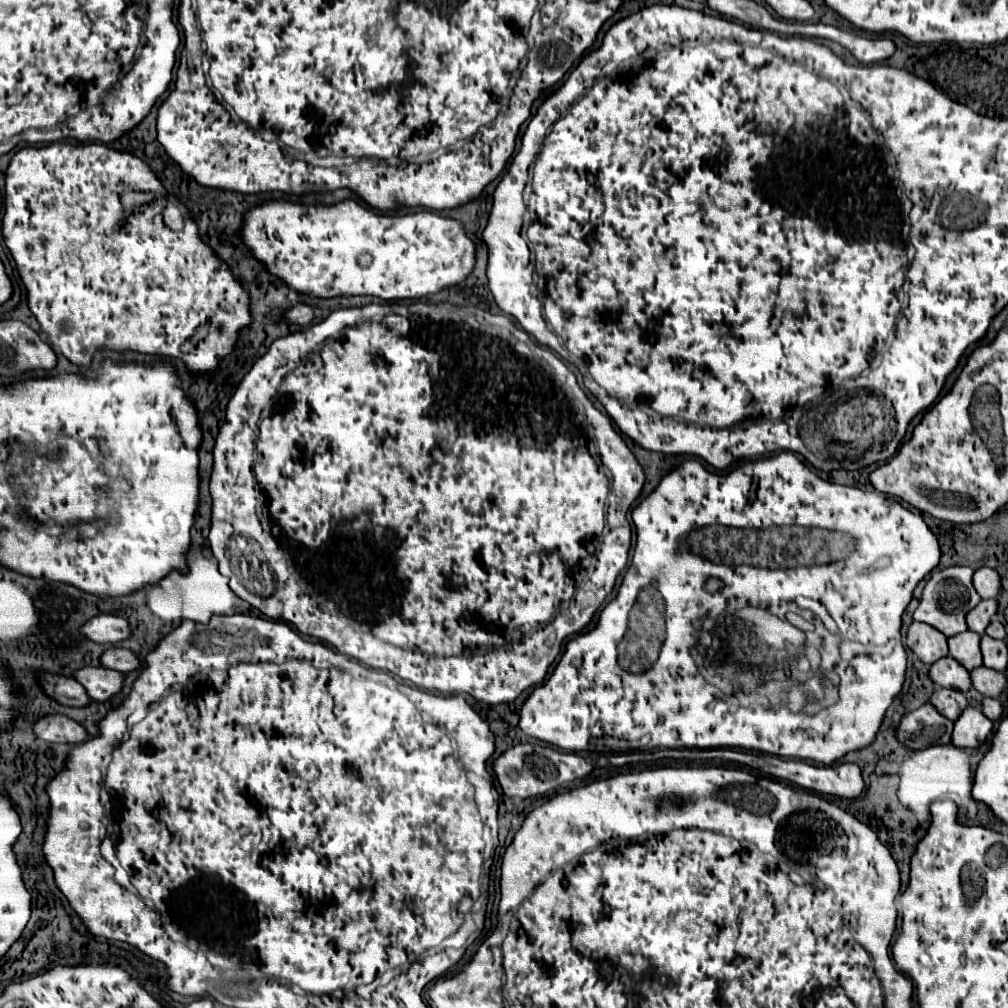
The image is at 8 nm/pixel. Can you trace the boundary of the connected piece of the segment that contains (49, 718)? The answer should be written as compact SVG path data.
M45 715L33 725L33 733L49 743L83 743L87 739L85 729L65 715Z

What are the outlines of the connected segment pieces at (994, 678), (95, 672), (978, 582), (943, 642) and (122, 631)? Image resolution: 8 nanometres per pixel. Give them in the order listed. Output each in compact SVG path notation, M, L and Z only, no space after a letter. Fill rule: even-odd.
M983 665L969 671L969 675L971 675L971 687L985 697L999 697L999 693L1007 687L1007 677L1001 671L993 671Z
M83 667L73 673L73 679L83 685L85 693L93 701L107 701L119 693L123 685L123 675L105 667Z
M981 567L973 573L973 587L981 595L981 599L993 599L999 593L999 575L995 569Z
M917 621L909 625L903 645L911 649L925 665L933 665L937 659L949 655L947 637L941 631Z
M97 615L93 619L89 619L81 629L79 633L83 637L87 637L89 641L95 641L95 643L119 643L123 639L127 639L131 635L131 629L129 629L129 623L121 617L115 617L115 615Z

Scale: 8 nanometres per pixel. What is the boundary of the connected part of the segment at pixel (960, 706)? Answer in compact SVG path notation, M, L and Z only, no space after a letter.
M939 689L931 695L931 703L933 707L937 707L937 711L941 711L941 715L945 715L947 719L955 721L963 709L969 705L965 695L961 691L953 691L953 689Z

